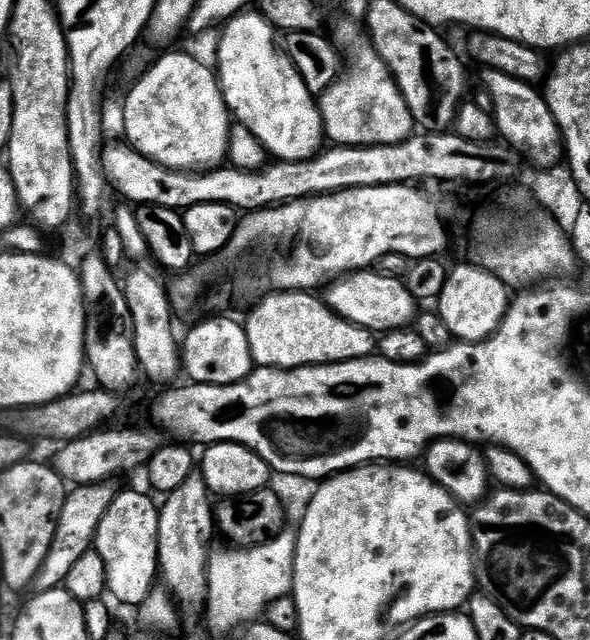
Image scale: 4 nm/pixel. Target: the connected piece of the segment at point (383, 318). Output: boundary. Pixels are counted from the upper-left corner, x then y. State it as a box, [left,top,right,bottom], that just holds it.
[324,269,420,336]

